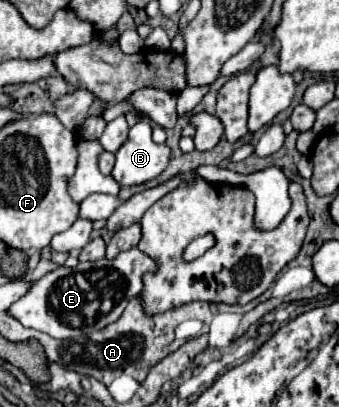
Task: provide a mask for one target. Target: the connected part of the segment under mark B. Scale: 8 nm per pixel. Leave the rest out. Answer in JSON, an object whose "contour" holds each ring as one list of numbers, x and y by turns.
{"contour":[[140,120,130,128,128,140,116,152,112,178,120,186,138,186,160,176,170,160,170,148,152,140,152,128]]}

